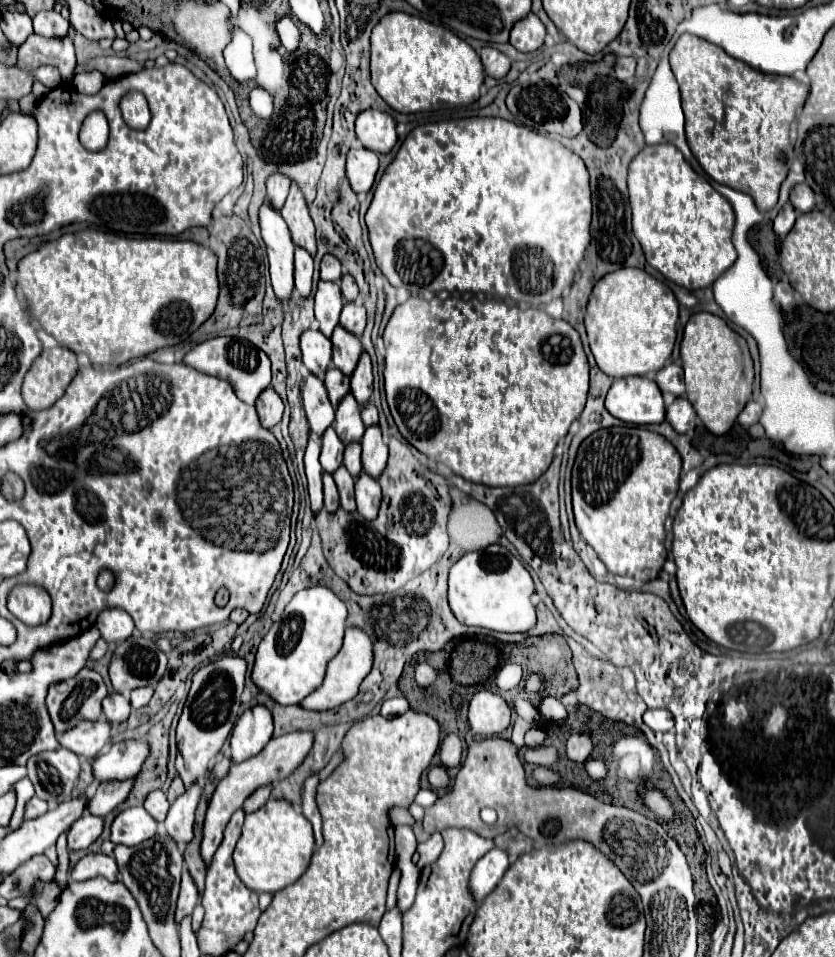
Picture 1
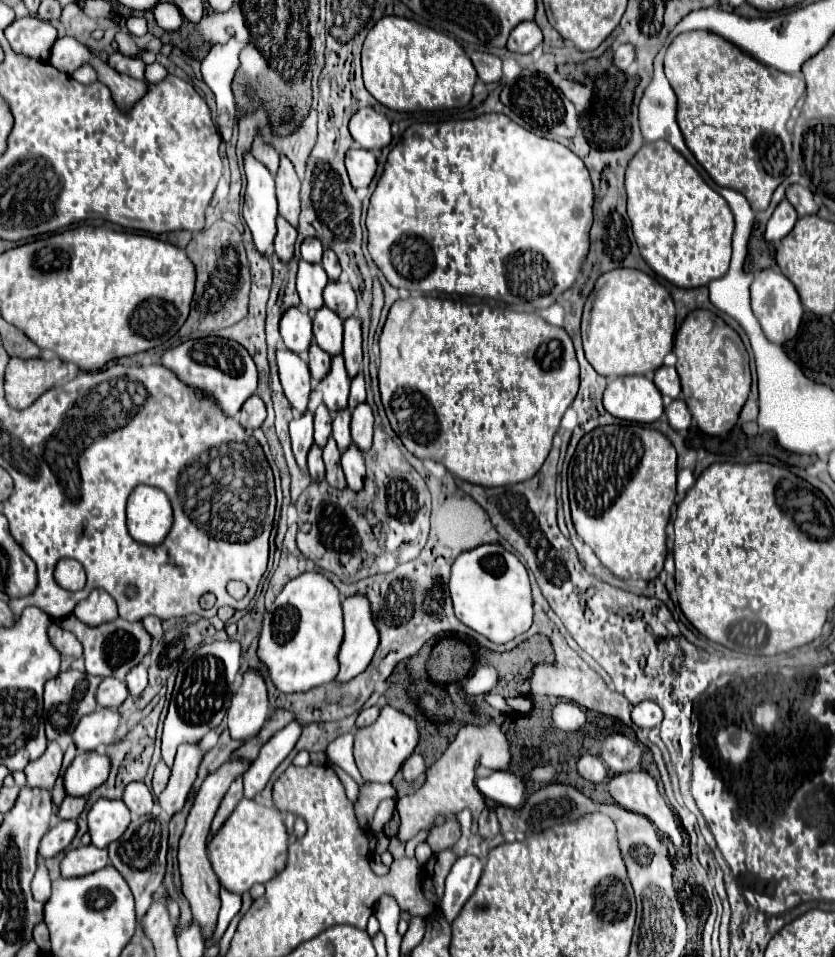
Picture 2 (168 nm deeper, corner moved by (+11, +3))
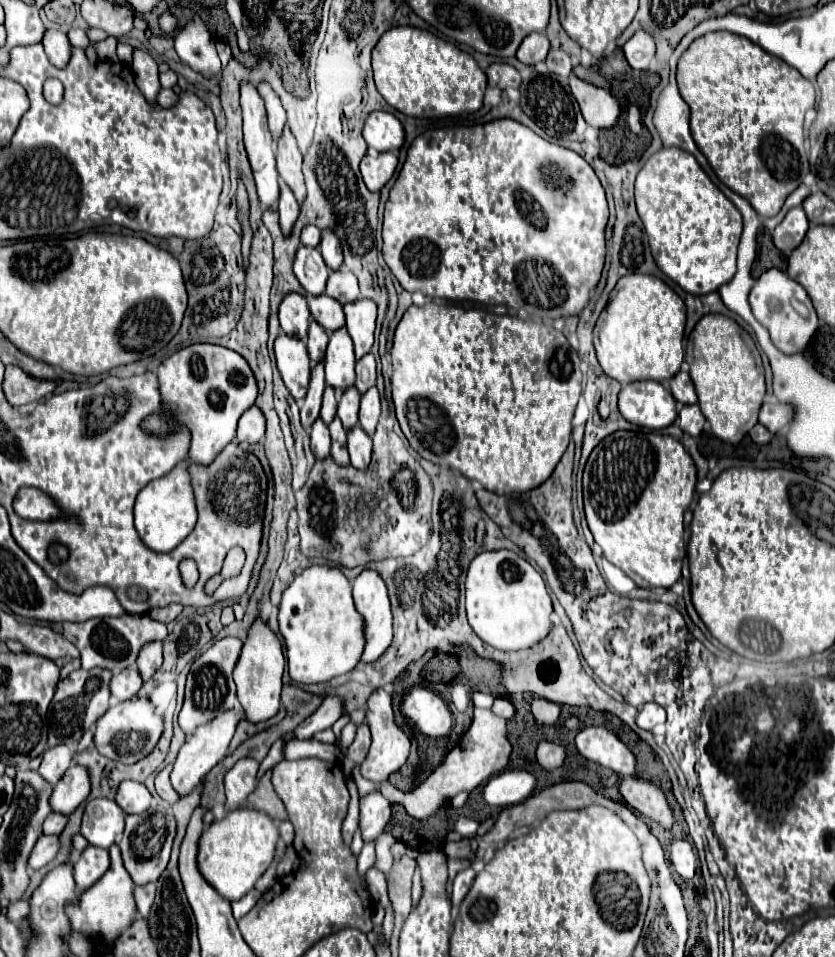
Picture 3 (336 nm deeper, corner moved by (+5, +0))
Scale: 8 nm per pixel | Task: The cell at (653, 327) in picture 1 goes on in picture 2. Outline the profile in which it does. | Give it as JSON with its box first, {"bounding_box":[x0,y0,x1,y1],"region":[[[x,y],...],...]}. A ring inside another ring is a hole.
{"bounding_box":[583,268,675,378],"region":[[[617,268],[599,276],[595,282],[595,302],[591,306],[591,320],[587,330],[587,342],[583,344],[585,358],[597,370],[597,374],[605,378],[629,376],[629,374],[651,374],[659,366],[663,366],[663,358],[673,348],[673,332],[675,332],[675,306],[669,292],[647,276],[641,270]]]}

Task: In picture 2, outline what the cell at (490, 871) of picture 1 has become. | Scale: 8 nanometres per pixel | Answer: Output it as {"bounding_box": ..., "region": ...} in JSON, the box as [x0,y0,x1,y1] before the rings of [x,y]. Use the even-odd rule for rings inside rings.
{"bounding_box":[441,856,483,922],"region":[[[461,856],[455,860],[447,882],[445,882],[445,896],[441,900],[441,910],[449,922],[453,922],[469,896],[475,892],[477,882],[483,874],[483,862],[477,856]]]}

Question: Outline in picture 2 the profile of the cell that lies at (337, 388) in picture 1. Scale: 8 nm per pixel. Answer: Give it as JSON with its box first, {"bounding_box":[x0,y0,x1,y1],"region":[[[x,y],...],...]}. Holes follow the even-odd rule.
{"bounding_box":[309,342,331,382],"region":[[[313,342],[311,348],[309,348],[309,370],[311,370],[313,380],[319,382],[321,378],[325,378],[325,374],[329,374],[329,366],[331,366],[329,354],[325,354],[325,352]]]}

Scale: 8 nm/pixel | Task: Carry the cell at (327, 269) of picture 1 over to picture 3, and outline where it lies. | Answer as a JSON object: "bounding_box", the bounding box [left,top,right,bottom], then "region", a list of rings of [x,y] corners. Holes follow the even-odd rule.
{"bounding_box":[301,225,321,247],"region":[[[307,225],[301,231],[301,243],[309,245],[309,247],[317,247],[321,241],[321,231],[315,225]]]}

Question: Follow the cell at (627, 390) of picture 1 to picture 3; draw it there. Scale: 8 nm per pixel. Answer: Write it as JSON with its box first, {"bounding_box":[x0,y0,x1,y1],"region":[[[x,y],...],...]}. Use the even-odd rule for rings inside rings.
{"bounding_box":[619,381,677,429],"region":[[[635,381],[619,393],[621,415],[645,429],[665,429],[677,419],[673,395],[657,381]]]}

